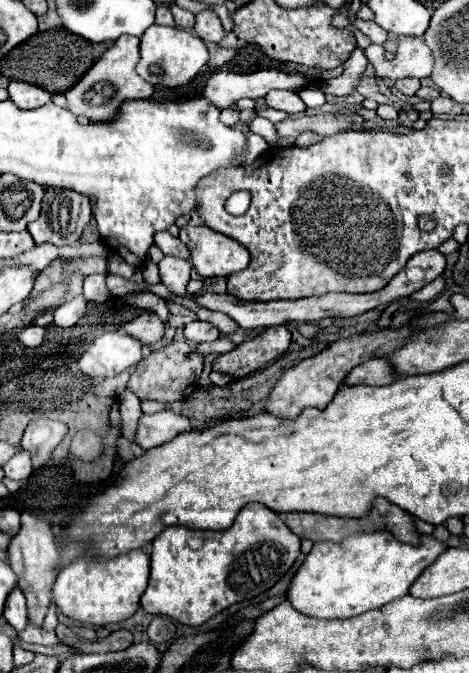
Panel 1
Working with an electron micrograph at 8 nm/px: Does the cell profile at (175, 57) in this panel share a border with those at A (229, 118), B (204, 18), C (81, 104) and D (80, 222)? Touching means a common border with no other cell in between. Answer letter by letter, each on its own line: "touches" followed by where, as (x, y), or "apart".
A: apart
B: touches (199, 37)
C: touches (137, 63)
D: apart

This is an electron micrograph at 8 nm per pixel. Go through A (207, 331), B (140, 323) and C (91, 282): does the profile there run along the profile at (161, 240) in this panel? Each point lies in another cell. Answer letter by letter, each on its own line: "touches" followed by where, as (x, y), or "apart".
A: apart
B: apart
C: apart

